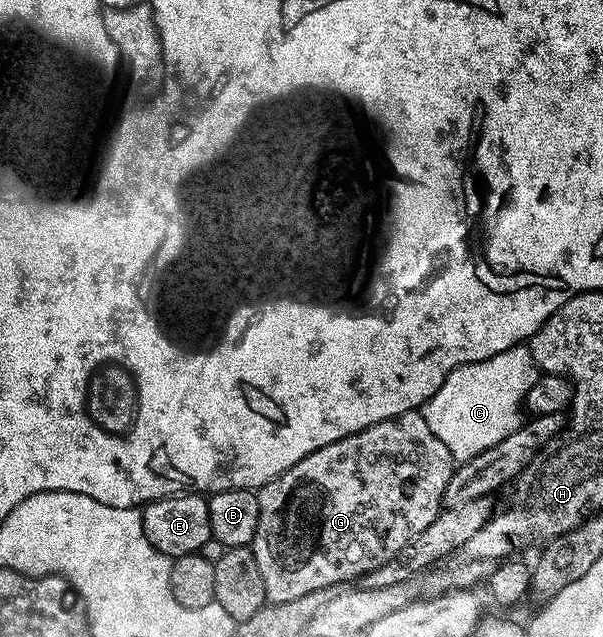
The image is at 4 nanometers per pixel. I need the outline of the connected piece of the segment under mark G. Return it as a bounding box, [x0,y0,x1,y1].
[251,410,455,602]

